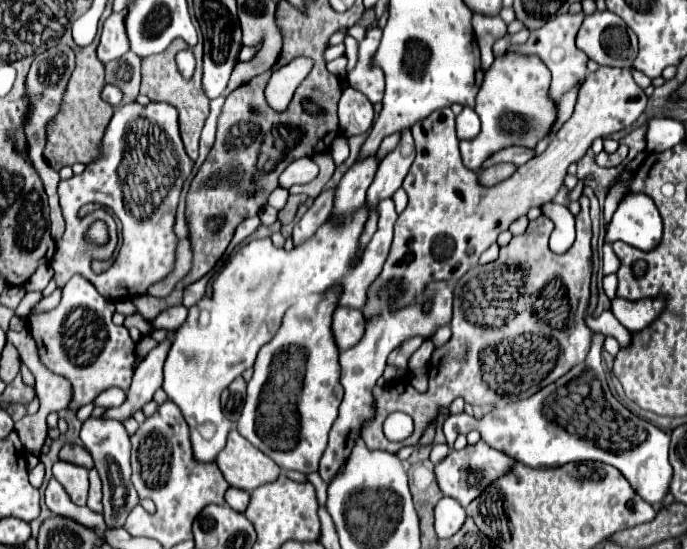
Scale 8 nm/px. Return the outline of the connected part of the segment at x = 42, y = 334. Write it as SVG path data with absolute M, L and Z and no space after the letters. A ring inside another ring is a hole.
M74 275L62 289L62 301L56 309L28 317L30 331L40 347L40 353L44 351L42 357L46 357L42 359L42 363L50 371L60 373L72 381L72 411L86 403L92 403L94 397L104 389L120 387L126 391L130 387L136 365L136 343L132 343L124 325L118 327L112 323L114 311L114 303L104 299L88 279Z

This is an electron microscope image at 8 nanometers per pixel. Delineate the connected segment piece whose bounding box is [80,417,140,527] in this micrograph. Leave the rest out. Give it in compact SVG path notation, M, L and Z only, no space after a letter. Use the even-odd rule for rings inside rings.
M86 419L82 423L82 431L80 431L80 439L84 443L84 447L92 453L94 457L94 465L96 471L102 479L102 491L104 491L104 523L106 527L124 527L128 513L132 511L132 507L138 505L138 493L132 485L132 469L130 469L130 437L124 429L124 425L120 421L114 419Z

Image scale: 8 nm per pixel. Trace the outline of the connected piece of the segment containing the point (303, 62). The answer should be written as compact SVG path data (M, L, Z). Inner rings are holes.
M296 57L288 65L282 65L272 73L266 87L266 99L276 111L282 111L290 103L296 87L308 75L310 67L312 61L308 61L306 57Z

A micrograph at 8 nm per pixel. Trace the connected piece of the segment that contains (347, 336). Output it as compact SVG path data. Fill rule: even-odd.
M338 307L334 311L334 339L336 345L340 345L340 351L346 351L348 347L356 345L360 337L366 331L366 317L358 309L350 307Z

